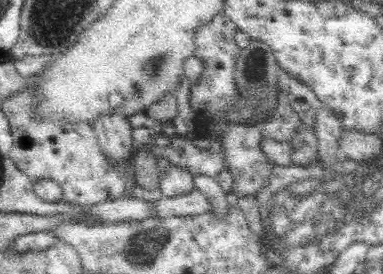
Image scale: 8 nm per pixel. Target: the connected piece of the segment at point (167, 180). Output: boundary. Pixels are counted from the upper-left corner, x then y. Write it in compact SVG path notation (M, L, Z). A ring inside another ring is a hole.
M169 162L165 170L158 169L158 187L162 196L176 197L189 194L195 190L194 174L184 166Z

